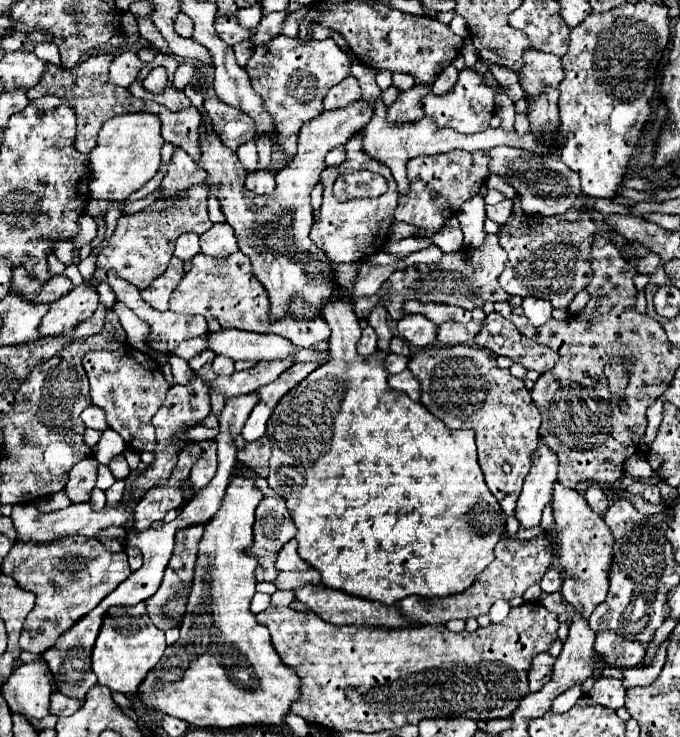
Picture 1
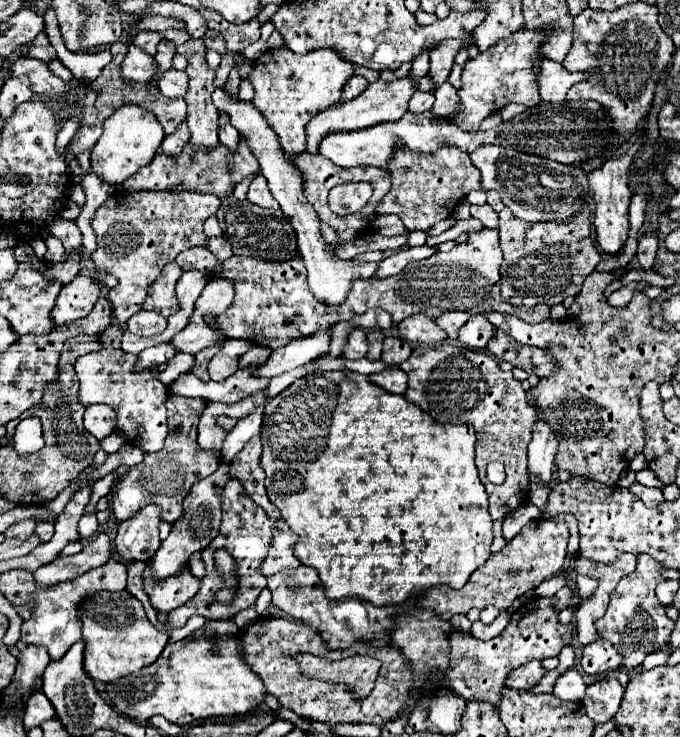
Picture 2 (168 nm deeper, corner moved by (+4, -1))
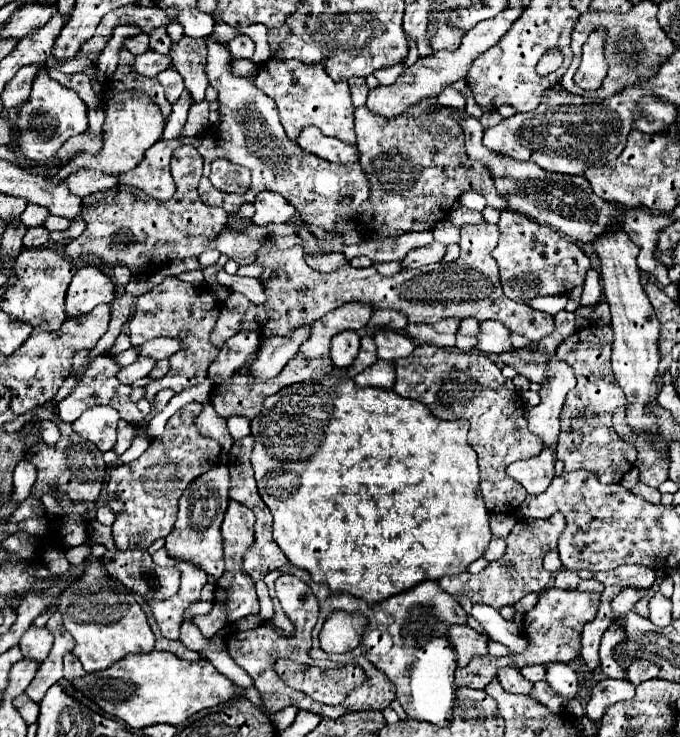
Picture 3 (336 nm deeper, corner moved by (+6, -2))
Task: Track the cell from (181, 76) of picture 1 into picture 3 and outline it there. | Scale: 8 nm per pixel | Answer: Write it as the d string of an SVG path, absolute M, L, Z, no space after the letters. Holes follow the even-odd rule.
M169 68L169 70L165 70L165 72L159 72L157 80L159 80L159 82L161 82L161 86L165 88L165 98L167 98L171 104L175 104L175 102L179 100L181 92L185 90L183 80L181 80L181 76L179 76L179 72L177 72L177 70L173 70L173 68Z

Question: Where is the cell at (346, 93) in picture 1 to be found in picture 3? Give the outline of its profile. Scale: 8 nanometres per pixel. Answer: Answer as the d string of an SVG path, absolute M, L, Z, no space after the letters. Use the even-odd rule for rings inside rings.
M349 78L347 82L349 82L349 86L351 86L351 96L353 96L355 108L357 108L357 106L363 106L365 100L367 100L367 94L369 94L369 88L367 88L367 84L365 84L365 78Z

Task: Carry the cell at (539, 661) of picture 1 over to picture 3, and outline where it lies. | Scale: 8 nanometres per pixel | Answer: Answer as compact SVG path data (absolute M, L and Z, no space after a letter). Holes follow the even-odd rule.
M507 666L507 668L501 668L499 674L497 674L497 680L501 682L501 686L511 692L511 694L529 694L529 690L533 688L533 684L529 680L525 680L521 676L521 672L513 666Z

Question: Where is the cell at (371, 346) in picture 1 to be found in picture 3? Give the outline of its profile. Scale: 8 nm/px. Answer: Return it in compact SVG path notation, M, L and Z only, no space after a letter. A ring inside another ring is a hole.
M345 330L331 340L331 360L337 368L347 368L353 364L359 352L359 334L353 330Z

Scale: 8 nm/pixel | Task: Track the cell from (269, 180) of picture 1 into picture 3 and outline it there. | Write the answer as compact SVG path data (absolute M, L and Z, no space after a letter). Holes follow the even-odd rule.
M261 192L255 200L255 216L253 224L263 226L269 222L289 222L293 216L297 216L297 210L283 200L283 196L277 196L273 192Z

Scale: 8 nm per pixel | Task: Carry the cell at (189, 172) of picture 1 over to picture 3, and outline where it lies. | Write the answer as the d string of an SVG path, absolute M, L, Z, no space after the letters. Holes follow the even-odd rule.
M185 90L181 94L181 98L177 100L177 104L173 104L173 112L169 114L169 120L165 124L165 132L163 132L163 138L165 140L173 140L173 138L179 138L183 126L185 126L185 120L187 120L187 112L191 108L193 100L189 100L189 92Z

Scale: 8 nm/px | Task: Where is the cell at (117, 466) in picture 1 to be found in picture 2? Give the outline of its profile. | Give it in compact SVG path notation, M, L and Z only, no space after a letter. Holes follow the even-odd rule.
M111 471L111 473L107 473L105 477L101 477L95 485L93 485L93 493L91 493L91 501L89 501L89 505L87 505L87 509L85 509L85 513L87 511L91 511L91 509L95 509L95 505L97 505L97 501L101 499L101 497L105 497L105 495L109 495L111 493L111 487L115 485L115 481L117 481L117 473L115 471Z

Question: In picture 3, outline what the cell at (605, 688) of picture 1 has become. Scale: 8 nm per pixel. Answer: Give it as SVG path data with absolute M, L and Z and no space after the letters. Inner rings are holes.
M607 678L601 680L595 688L593 688L593 696L587 704L587 718L590 720L601 720L605 710L617 702L629 700L635 696L635 686L627 680L615 680L615 678Z

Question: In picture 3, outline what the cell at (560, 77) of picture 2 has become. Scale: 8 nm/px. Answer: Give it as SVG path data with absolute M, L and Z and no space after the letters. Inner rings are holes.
M595 28L587 42L595 42L595 50L593 48L585 48L583 50L583 60L579 64L579 72L575 74L575 82L583 88L583 90L595 90L597 86L601 86L601 82L607 76L607 62L605 62L605 54L603 54L603 46L605 46L605 28Z

